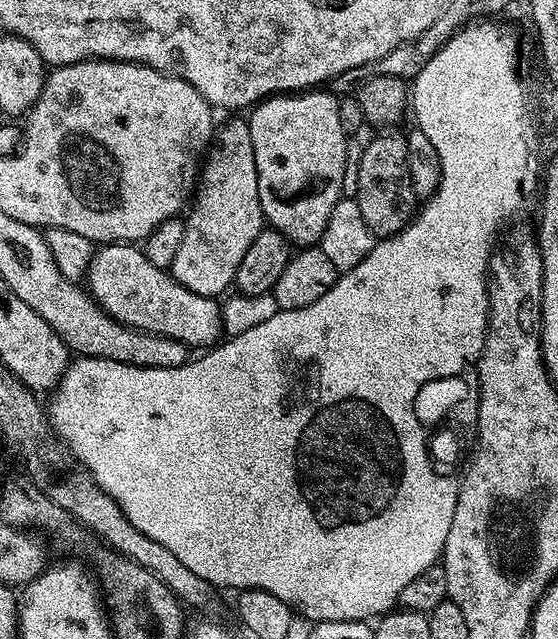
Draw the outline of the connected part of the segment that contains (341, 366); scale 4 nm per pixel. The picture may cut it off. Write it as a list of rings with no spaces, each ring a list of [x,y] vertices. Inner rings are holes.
[[[479,20],[451,36],[412,80],[412,118],[413,114],[418,121],[415,122],[417,129],[432,140],[440,156],[442,179],[438,191],[425,199],[423,206],[426,207],[423,210],[421,207],[399,234],[375,241],[372,252],[368,252],[356,268],[339,276],[336,284],[332,284],[316,304],[308,308],[277,309],[268,320],[256,324],[256,328],[227,337],[226,343],[223,341],[207,349],[203,358],[195,362],[187,360],[183,366],[130,366],[127,362],[107,358],[75,357],[52,391],[54,399],[50,408],[48,404],[51,431],[59,439],[66,438],[65,445],[75,463],[90,471],[98,487],[108,492],[124,516],[132,520],[133,526],[144,532],[144,536],[156,540],[156,544],[164,544],[184,568],[192,568],[192,572],[196,572],[200,580],[209,582],[211,587],[227,586],[231,592],[272,592],[272,596],[284,600],[291,610],[313,623],[374,620],[389,614],[398,606],[400,592],[404,592],[420,572],[441,559],[448,528],[452,528],[452,516],[456,512],[458,484],[434,478],[434,474],[426,470],[422,434],[418,434],[415,414],[411,413],[414,393],[425,381],[462,374],[466,362],[474,364],[481,358],[490,325],[488,271],[490,255],[496,249],[494,237],[498,234],[498,226],[520,217],[533,206],[535,209],[540,194],[538,118],[534,115],[530,94],[518,75],[518,38],[512,27],[501,26],[498,20]]]

